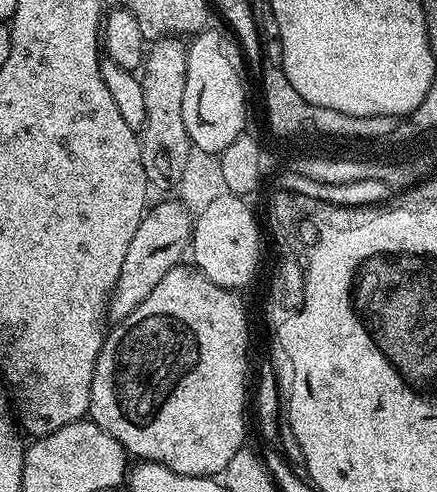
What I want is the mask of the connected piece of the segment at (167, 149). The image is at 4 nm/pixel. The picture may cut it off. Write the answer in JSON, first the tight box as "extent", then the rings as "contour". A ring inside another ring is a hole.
{"extent":[140,36,192,189],"contour":[[[176,36],[155,39],[142,64],[147,124],[140,136],[142,164],[151,187],[175,189],[184,174],[187,156],[192,149],[186,126],[182,123],[182,99],[186,90],[187,45]]]}

